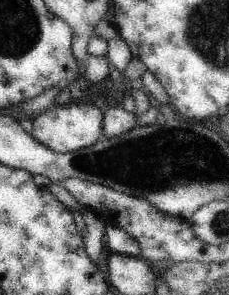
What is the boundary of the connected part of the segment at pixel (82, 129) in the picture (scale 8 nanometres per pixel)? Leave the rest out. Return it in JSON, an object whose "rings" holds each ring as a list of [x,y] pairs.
{"rings":[[[68,104],[64,107],[54,105],[47,112],[33,117],[33,129],[30,135],[54,152],[66,154],[90,148],[101,140],[105,115],[98,107],[90,105]]]}

